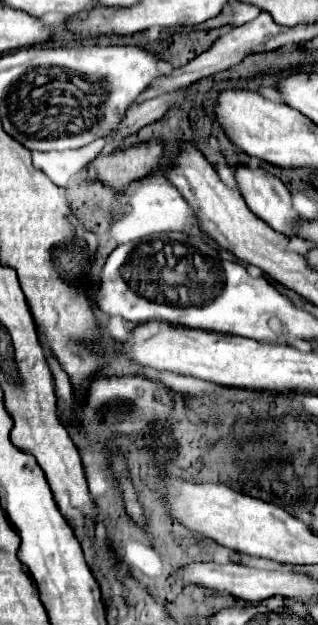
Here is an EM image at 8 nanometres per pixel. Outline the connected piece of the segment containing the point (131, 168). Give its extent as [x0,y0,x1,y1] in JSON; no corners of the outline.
[90,141,164,193]

